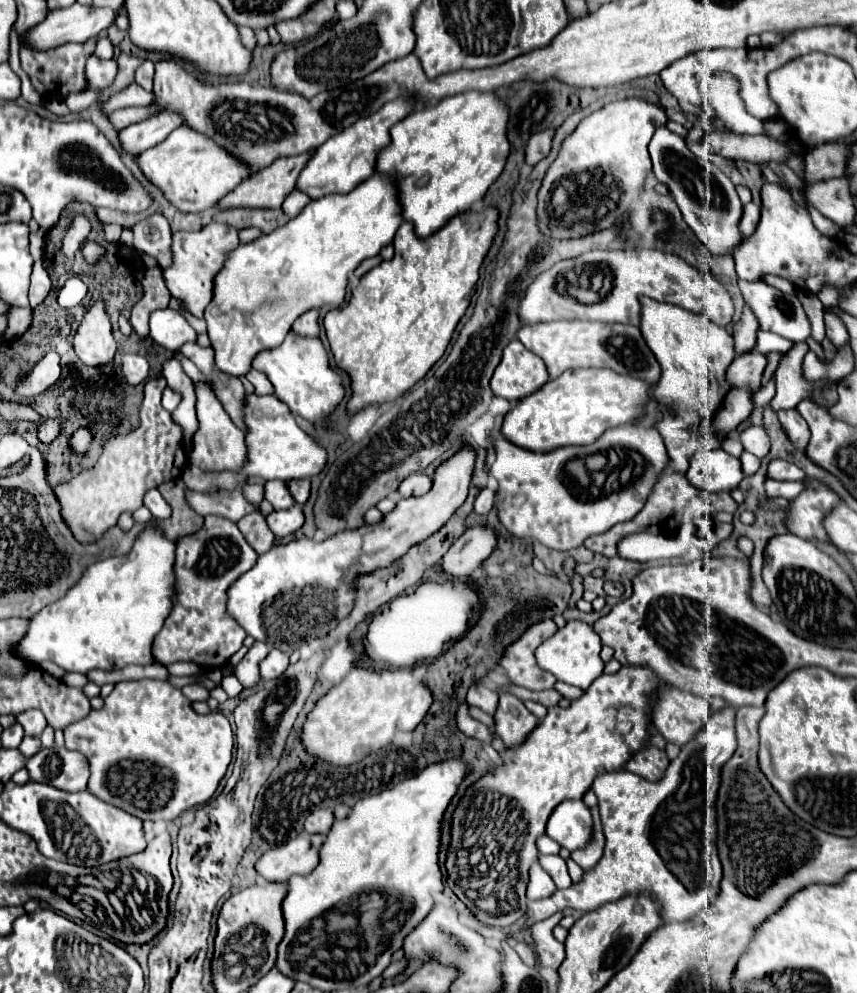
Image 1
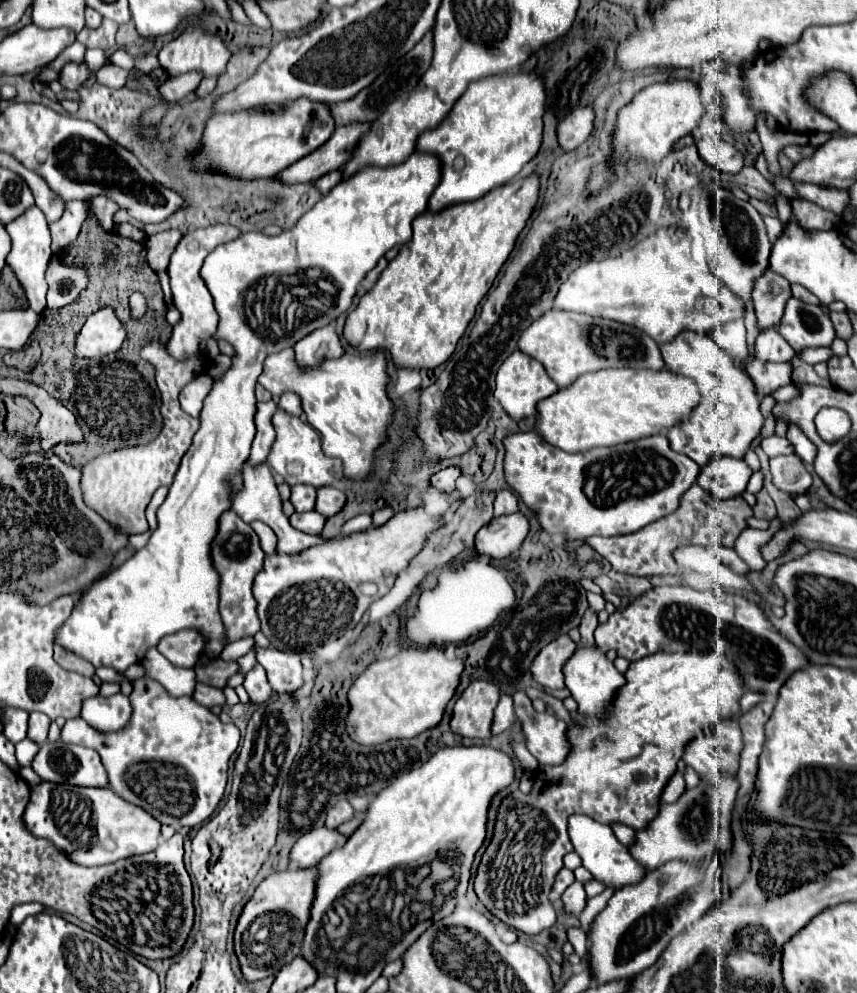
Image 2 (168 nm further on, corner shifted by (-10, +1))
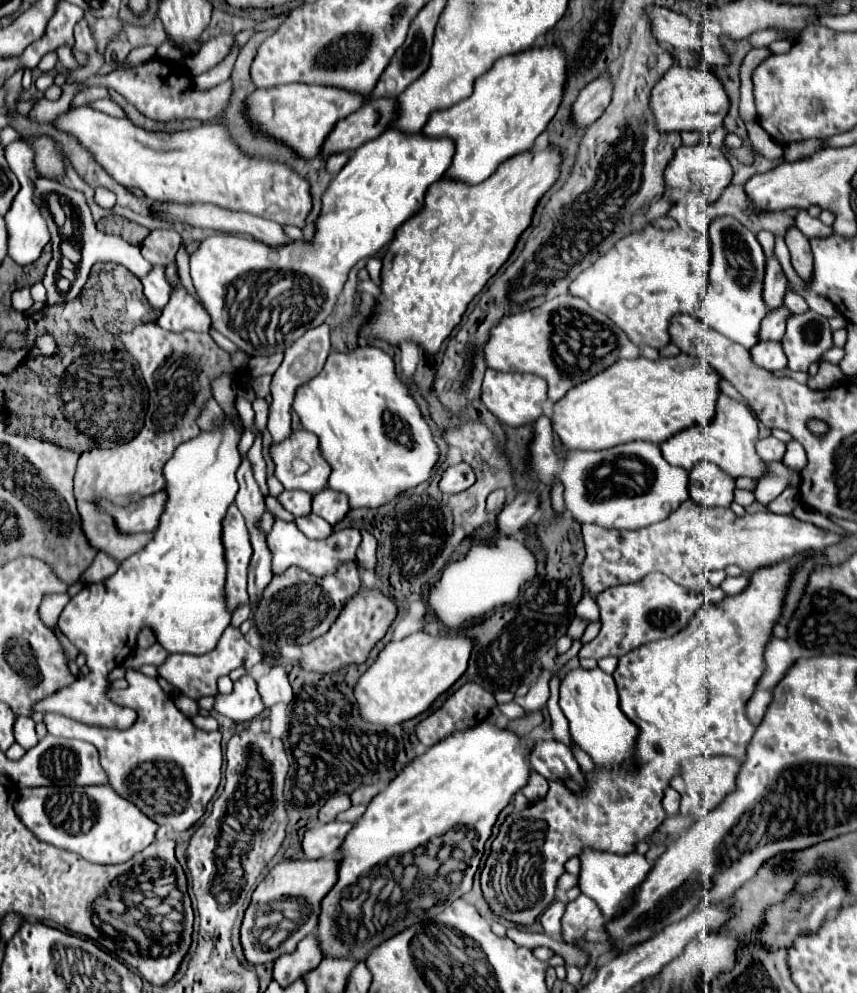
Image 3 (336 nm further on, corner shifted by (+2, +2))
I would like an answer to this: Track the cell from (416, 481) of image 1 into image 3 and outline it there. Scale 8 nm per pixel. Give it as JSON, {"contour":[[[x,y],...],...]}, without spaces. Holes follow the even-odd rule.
{"contour":[[[460,463],[444,471],[442,481],[440,481],[440,491],[454,495],[454,493],[466,491],[468,487],[472,487],[472,483],[476,483],[476,475],[472,467],[468,463]]]}

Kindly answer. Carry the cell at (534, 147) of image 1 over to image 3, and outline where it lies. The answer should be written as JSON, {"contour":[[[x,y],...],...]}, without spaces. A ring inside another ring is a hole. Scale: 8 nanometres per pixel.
{"contour":[[[606,73],[600,75],[600,79],[588,83],[584,91],[580,91],[572,107],[574,121],[582,127],[592,125],[604,113],[604,107],[608,107],[610,101],[612,101],[612,77]]]}

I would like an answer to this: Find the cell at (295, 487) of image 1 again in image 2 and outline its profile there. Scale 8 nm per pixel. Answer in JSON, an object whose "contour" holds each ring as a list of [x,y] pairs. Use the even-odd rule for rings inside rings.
{"contour":[[[326,486],[326,488],[318,488],[316,494],[316,512],[320,512],[322,516],[332,516],[336,514],[346,502],[346,496],[340,488],[336,486]]]}

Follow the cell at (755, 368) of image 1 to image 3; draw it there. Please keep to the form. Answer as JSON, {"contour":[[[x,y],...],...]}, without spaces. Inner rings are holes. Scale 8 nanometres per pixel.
{"contour":[[[784,305],[778,307],[778,309],[772,309],[764,321],[762,321],[762,327],[760,327],[760,341],[780,341],[784,337],[784,331],[786,331],[786,321],[788,321],[788,315],[792,315]]]}

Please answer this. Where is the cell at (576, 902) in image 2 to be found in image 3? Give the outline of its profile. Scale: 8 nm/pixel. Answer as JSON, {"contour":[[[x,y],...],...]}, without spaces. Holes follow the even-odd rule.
{"contour":[[[556,901],[556,903],[552,903],[552,905],[544,911],[540,923],[542,923],[542,929],[544,929],[546,935],[550,935],[550,937],[558,937],[558,935],[560,935],[560,923],[562,923],[564,907],[566,907],[564,903]]]}

